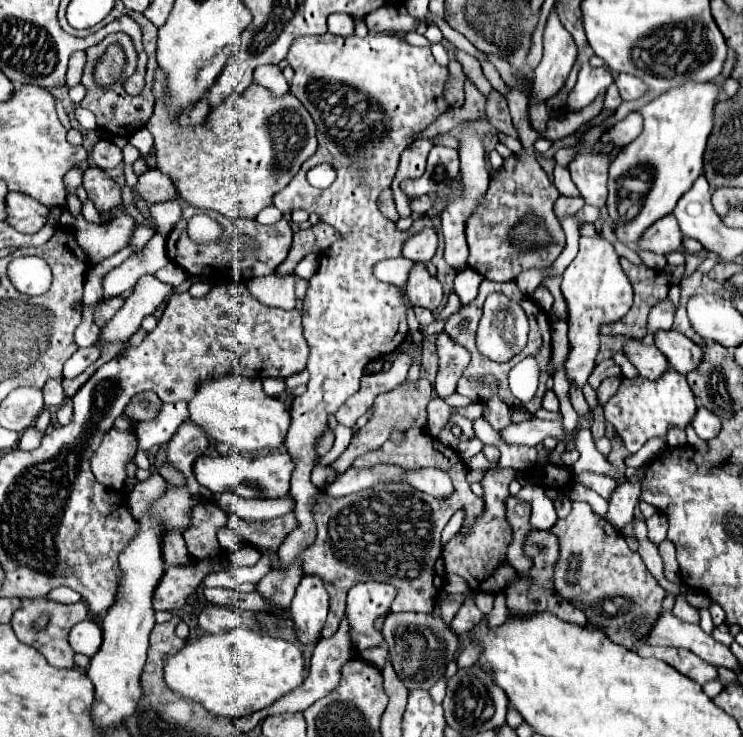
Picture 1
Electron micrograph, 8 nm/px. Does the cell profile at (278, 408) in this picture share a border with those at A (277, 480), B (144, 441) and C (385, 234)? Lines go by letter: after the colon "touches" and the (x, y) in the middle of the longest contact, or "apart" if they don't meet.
A: touches (257, 452)
B: touches (187, 410)
C: touches (288, 428)

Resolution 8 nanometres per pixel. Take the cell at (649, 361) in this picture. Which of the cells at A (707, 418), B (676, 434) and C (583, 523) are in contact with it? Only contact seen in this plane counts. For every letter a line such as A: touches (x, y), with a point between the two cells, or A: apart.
A: apart
B: apart
C: apart

